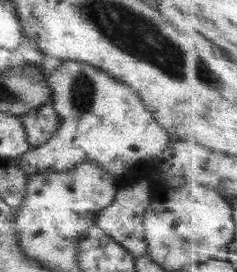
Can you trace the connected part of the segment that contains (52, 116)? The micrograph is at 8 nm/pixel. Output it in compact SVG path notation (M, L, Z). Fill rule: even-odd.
M52 102L43 103L39 109L19 115L19 120L23 122L23 128L27 132L27 141L34 147L45 145L61 125Z

